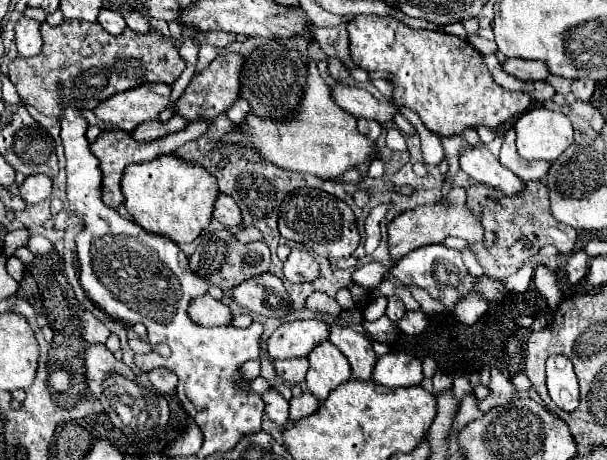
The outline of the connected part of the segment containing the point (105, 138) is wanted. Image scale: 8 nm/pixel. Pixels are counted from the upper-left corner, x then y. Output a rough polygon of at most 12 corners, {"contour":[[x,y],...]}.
{"contour":[[208,121],[188,123],[158,141],[102,131],[92,143],[104,173],[102,201],[124,203],[120,181],[130,163],[152,161],[200,137]]}

